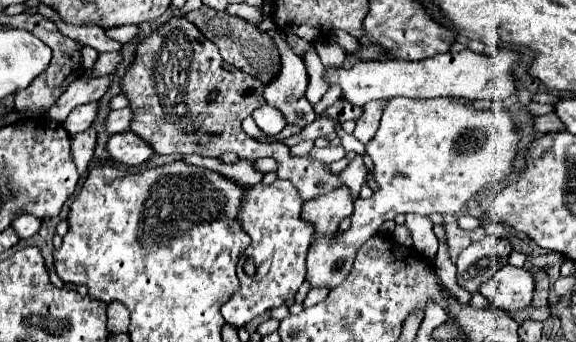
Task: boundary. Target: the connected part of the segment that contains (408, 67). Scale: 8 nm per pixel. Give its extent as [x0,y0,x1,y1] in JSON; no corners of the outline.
[324,49,518,105]

